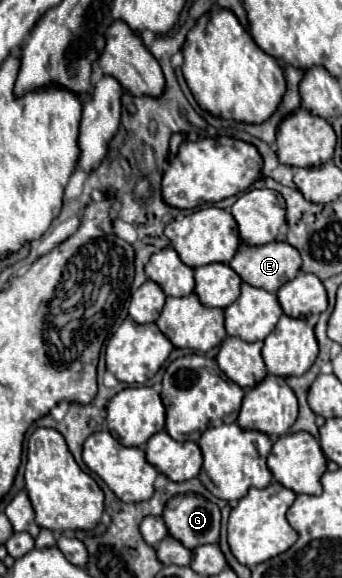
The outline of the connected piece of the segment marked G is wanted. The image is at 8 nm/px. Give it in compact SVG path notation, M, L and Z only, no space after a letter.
M197 493L175 495L163 511L169 535L181 541L187 549L219 541L221 513L215 503Z

